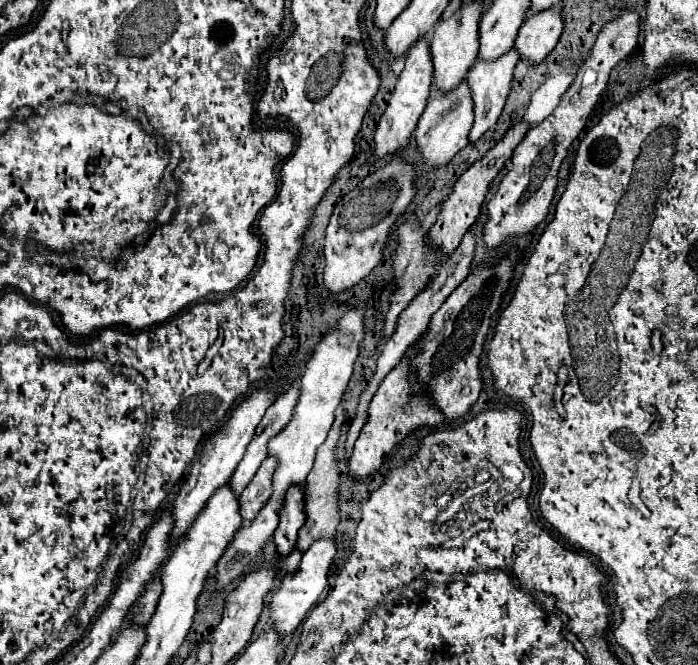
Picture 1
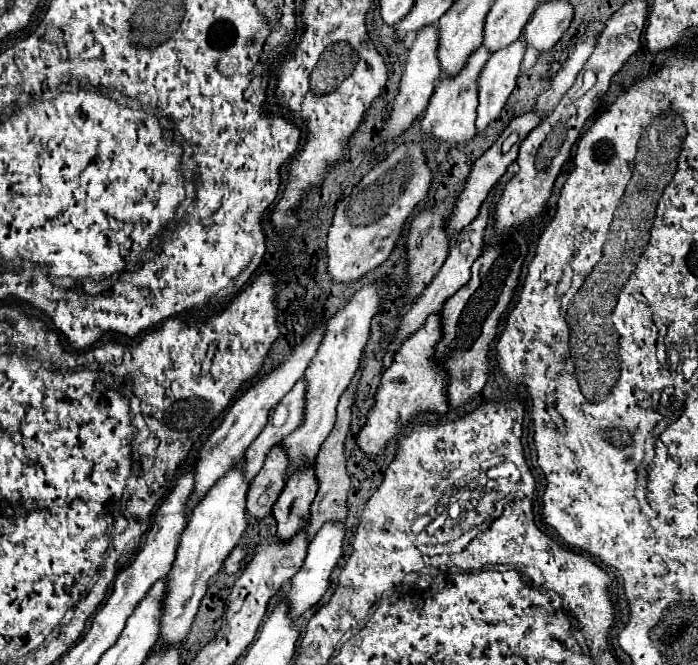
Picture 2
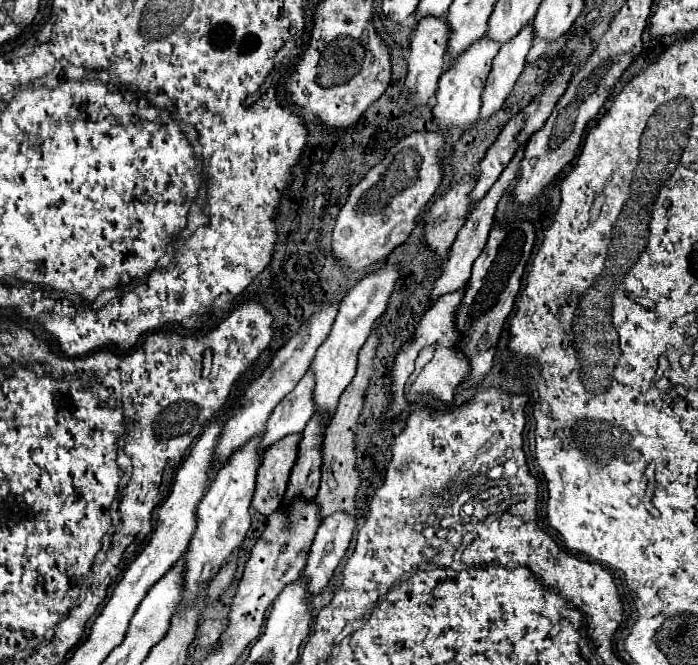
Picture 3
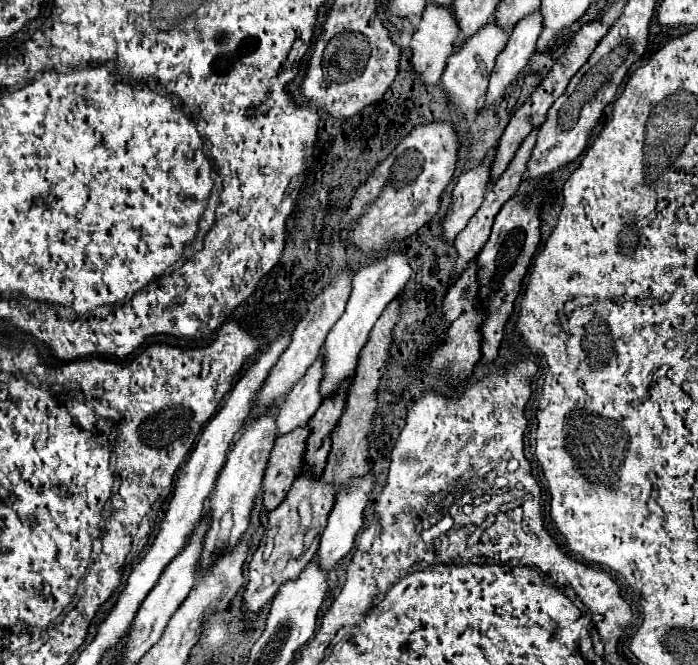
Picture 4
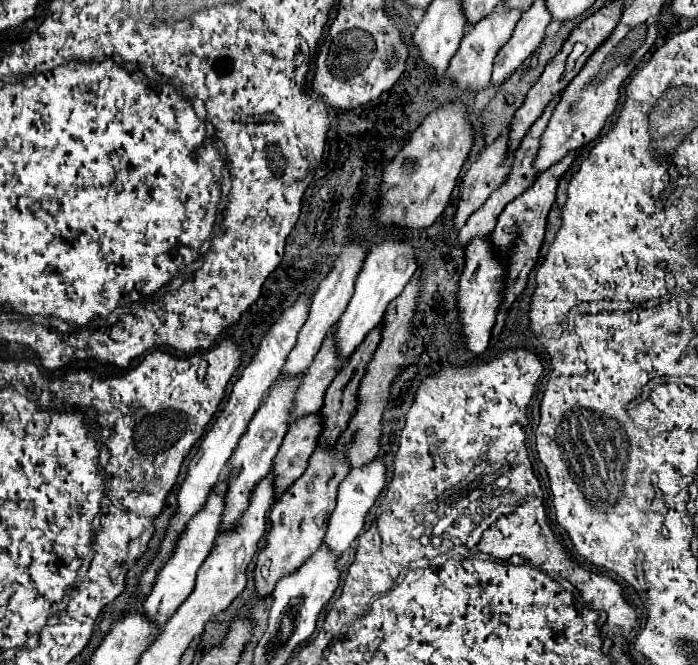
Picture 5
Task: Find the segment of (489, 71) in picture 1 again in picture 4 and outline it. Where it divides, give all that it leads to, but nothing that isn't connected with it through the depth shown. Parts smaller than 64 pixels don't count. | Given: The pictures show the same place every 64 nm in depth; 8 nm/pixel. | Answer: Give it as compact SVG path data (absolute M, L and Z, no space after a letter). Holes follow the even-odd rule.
M540 10L528 14L528 18L522 18L506 44L506 48L498 54L496 66L490 74L490 86L486 96L486 106L496 104L496 100L502 96L504 88L518 76L518 72L528 64L530 56L536 50L538 36L544 28L544 16Z

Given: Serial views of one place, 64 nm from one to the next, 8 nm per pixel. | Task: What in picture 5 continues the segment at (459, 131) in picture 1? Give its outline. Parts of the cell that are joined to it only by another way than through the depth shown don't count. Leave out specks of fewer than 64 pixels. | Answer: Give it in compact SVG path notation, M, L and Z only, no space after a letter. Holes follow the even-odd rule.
M502 2L500 6L496 6L496 10L488 18L482 18L480 22L476 22L476 26L470 26L470 30L466 32L466 36L460 42L456 56L450 60L446 76L456 80L462 88L472 88L472 90L486 88L490 82L490 76L492 76L492 60L494 60L496 52L512 36L512 30L514 30L516 22L520 20L520 16L522 16L522 10L504 10L504 2Z

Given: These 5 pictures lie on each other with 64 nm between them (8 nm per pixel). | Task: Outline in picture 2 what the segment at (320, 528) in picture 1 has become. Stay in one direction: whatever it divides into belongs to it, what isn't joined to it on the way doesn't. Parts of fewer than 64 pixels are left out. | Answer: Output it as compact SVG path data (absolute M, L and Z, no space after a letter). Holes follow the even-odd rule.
M360 370L356 372L356 378L350 382L350 386L344 390L342 398L340 398L340 404L338 404L338 414L336 414L336 424L332 428L332 432L328 434L328 438L322 442L320 446L320 452L316 456L316 478L318 478L318 494L310 506L310 526L308 526L308 538L314 538L314 534L320 530L320 526L324 522L330 522L330 520L340 520L344 522L346 516L348 516L348 492L350 492L350 486L352 486L352 478L350 478L350 472L346 470L346 436L350 432L350 426L352 426L352 406L356 402L356 390L358 390L358 380L360 380Z

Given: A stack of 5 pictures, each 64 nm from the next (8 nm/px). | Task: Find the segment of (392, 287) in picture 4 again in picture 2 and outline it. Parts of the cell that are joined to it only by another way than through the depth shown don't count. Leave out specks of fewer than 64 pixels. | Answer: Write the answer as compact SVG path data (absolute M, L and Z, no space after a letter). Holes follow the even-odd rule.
M376 280L370 284L364 284L350 300L344 308L340 308L326 326L326 334L324 340L316 352L316 356L312 358L310 366L306 368L306 380L308 380L308 394L306 394L306 416L304 416L304 424L294 430L288 438L284 438L284 446L288 448L288 456L290 456L290 472L304 466L304 462L310 462L316 458L320 444L326 440L326 436L330 434L332 426L334 426L334 418L336 418L336 406L338 400L342 396L342 392L346 390L346 386L350 384L350 380L354 378L358 366L360 366L360 356L362 350L370 338L370 322L374 318L374 314L380 310L380 292L384 288L384 280Z

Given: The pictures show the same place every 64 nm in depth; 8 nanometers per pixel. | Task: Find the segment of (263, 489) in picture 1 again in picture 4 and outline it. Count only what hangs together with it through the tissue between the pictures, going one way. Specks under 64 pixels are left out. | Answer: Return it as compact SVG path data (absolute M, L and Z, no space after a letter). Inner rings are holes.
M308 426L278 436L264 474L264 508L274 510L288 494L292 482L300 476L300 458L304 458L304 438Z

